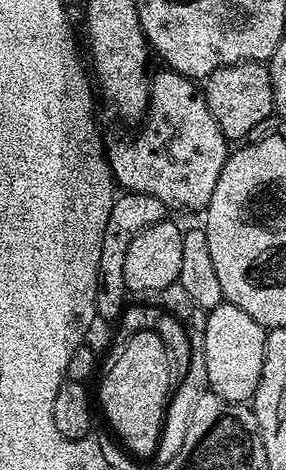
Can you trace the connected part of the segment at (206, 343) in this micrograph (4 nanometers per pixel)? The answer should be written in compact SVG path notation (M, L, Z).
M222 303L207 313L207 325L201 333L203 340L203 368L207 371L206 387L215 395L234 404L250 401L254 397L265 354L267 332L245 310Z

